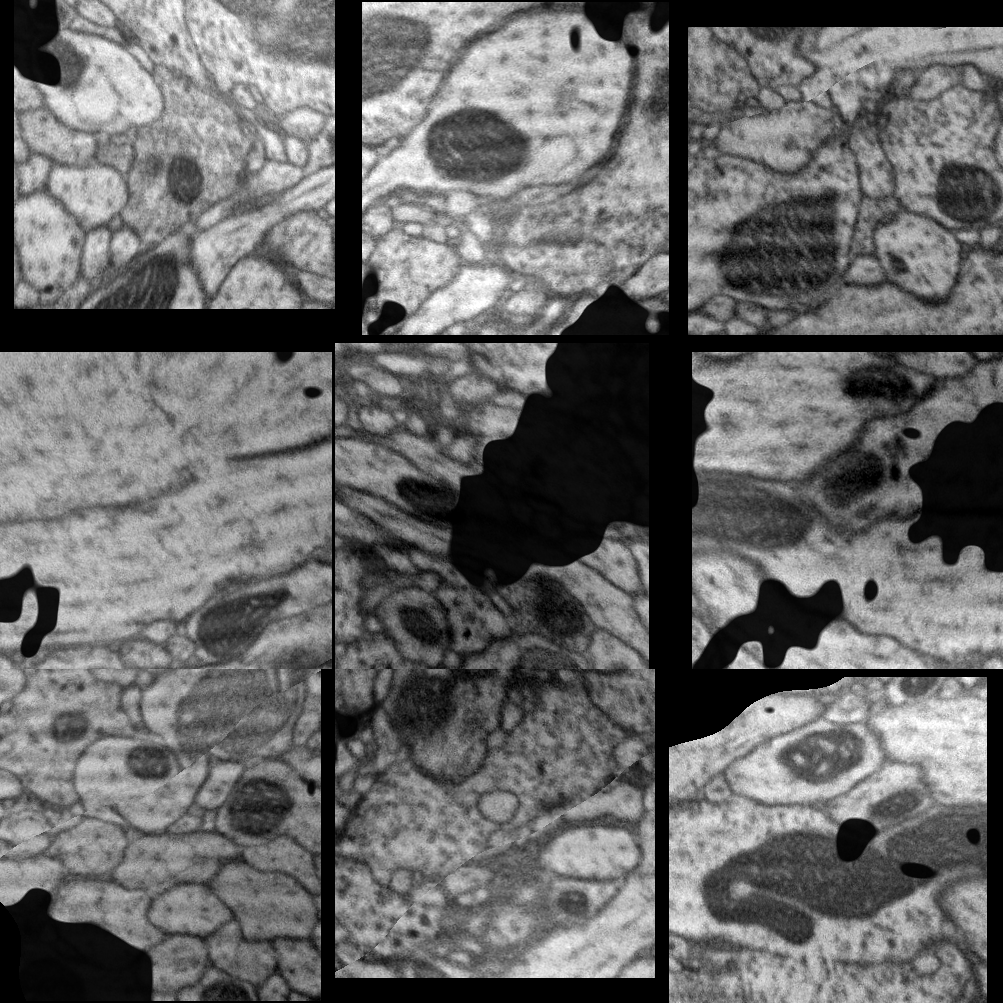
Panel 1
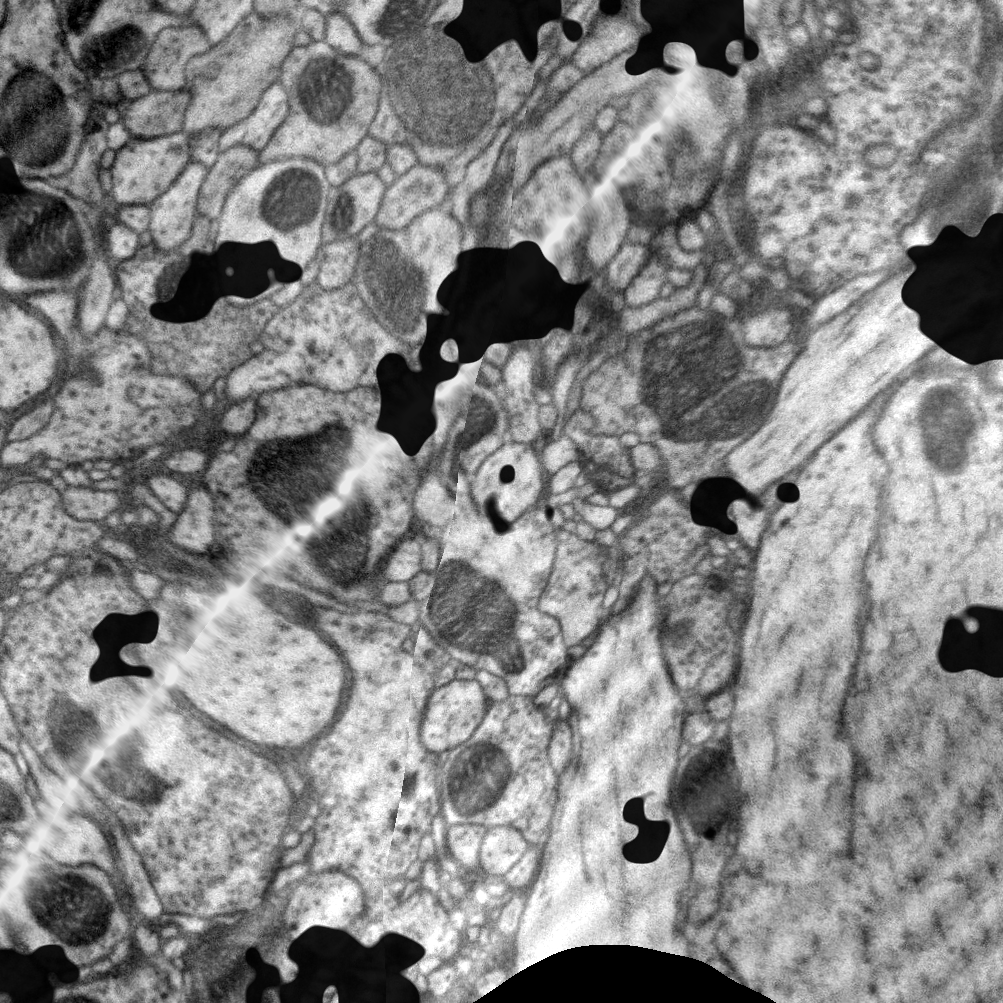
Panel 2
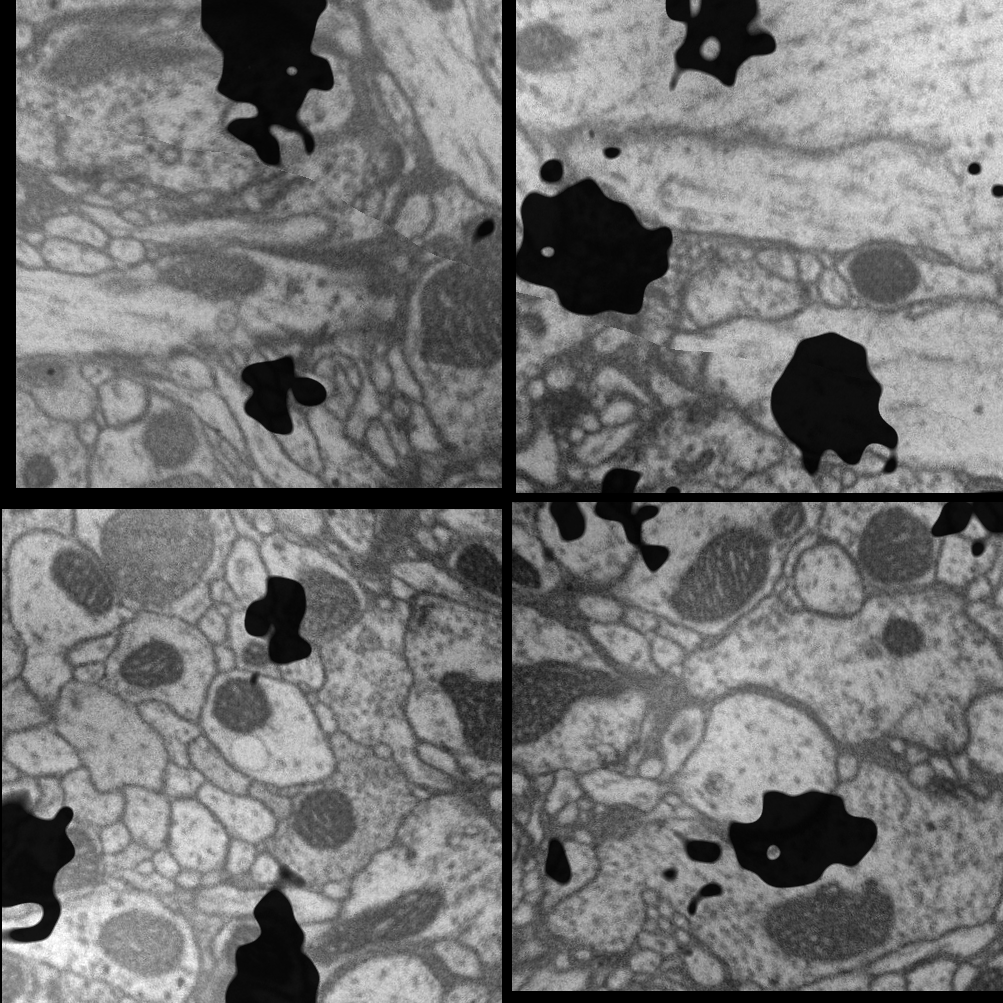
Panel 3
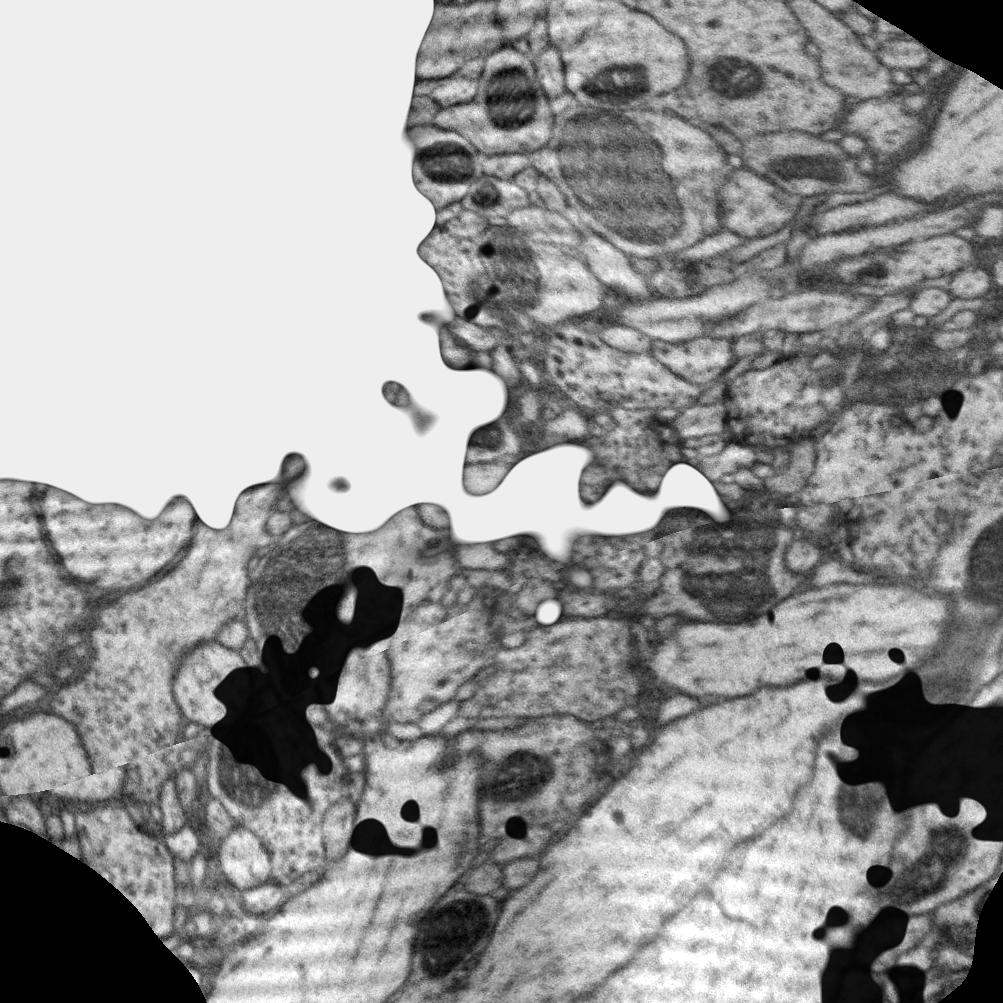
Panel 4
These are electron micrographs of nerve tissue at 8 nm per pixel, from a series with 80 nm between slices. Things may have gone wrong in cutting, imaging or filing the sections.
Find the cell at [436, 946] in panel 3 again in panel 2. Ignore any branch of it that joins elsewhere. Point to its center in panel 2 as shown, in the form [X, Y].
[25, 426]

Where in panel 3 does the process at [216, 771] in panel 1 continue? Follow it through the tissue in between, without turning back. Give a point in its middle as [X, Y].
[100, 651]

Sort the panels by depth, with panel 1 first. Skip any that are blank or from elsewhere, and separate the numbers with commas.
1, 4, 2, 3

